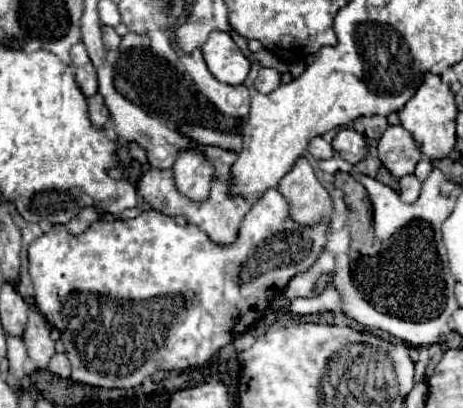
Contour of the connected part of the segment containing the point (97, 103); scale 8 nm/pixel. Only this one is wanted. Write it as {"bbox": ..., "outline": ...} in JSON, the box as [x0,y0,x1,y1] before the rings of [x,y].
{"bbox":[88,94,110,130],"outline":[[[96,94],[94,98],[88,100],[88,110],[90,110],[90,122],[94,128],[104,130],[110,122],[110,110],[106,110],[104,98],[100,94]]]}

